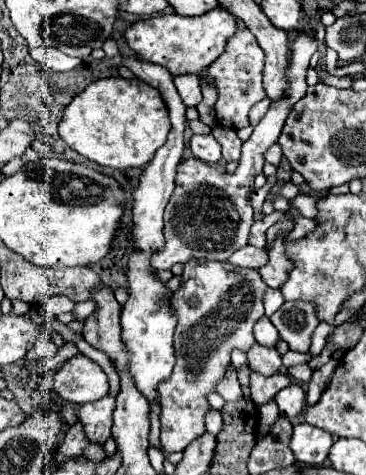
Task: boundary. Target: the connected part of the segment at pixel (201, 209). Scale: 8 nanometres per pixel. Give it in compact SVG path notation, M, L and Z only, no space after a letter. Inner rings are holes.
M303 29L291 41L289 65L287 65L287 93L279 101L271 101L267 115L255 125L249 141L243 143L243 153L239 159L239 167L233 173L217 171L213 165L203 163L195 157L185 159L177 165L175 175L175 191L165 209L165 249L157 253L151 263L155 269L171 269L175 263L187 263L189 259L213 259L227 261L231 253L247 245L249 227L253 223L253 207L249 201L253 179L261 173L265 159L263 153L277 143L281 127L293 109L293 105L305 97L307 91L307 69L309 59L317 51L317 37L309 29Z

